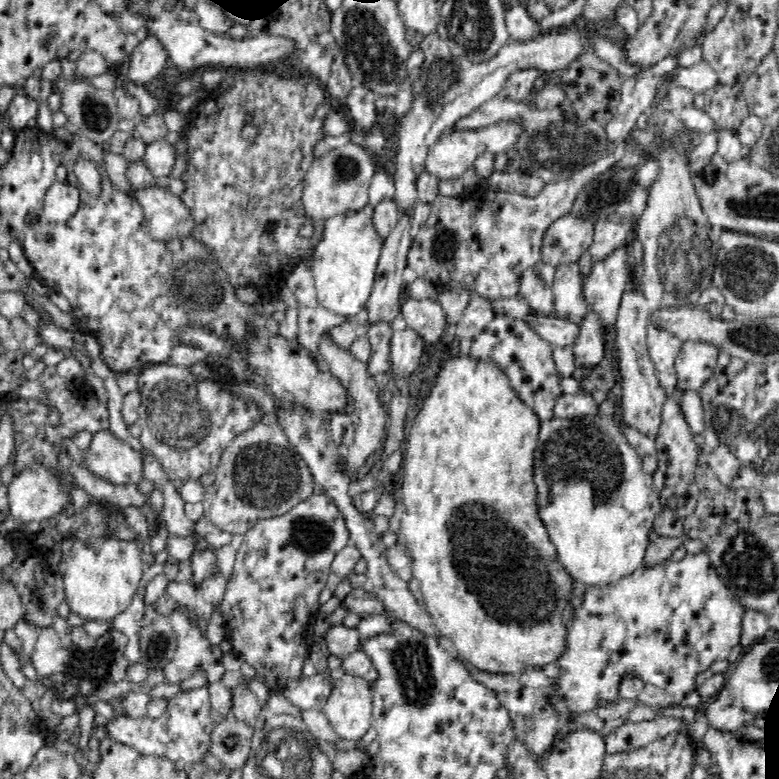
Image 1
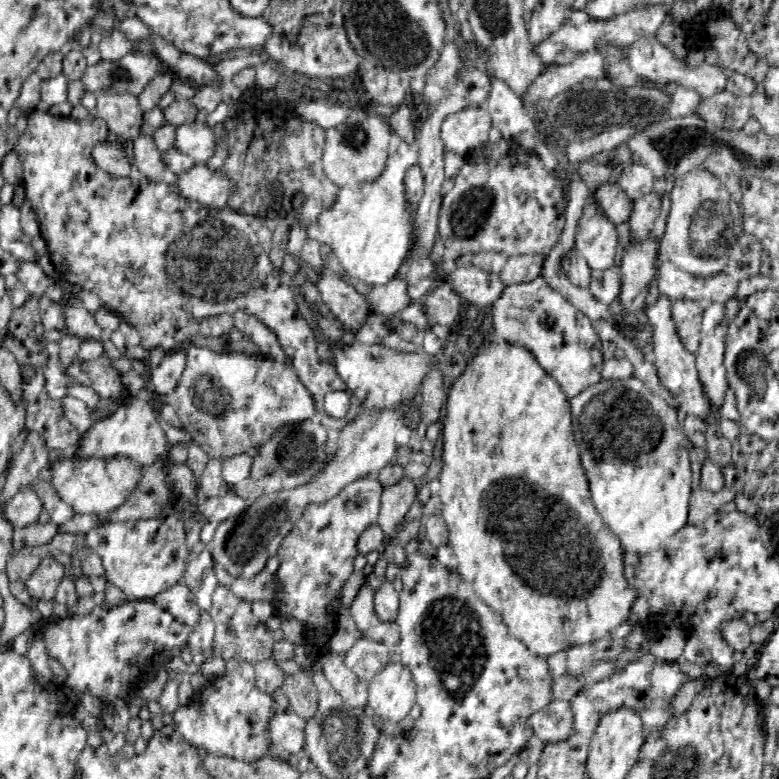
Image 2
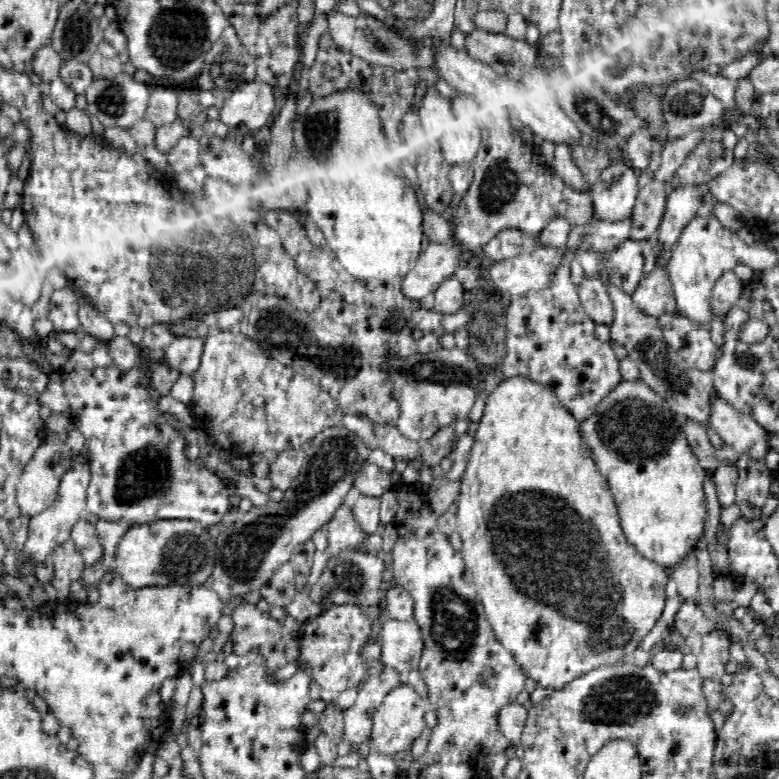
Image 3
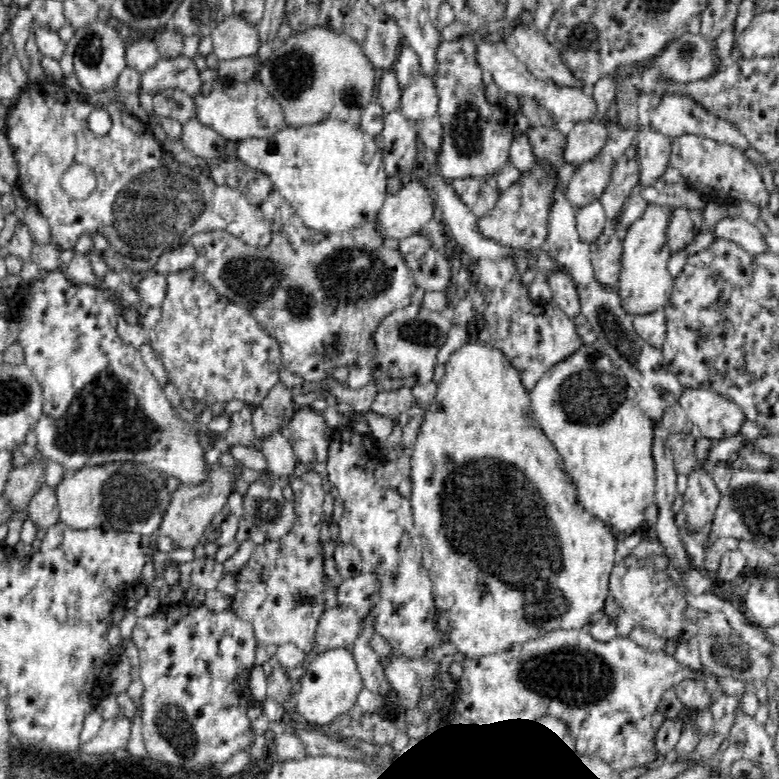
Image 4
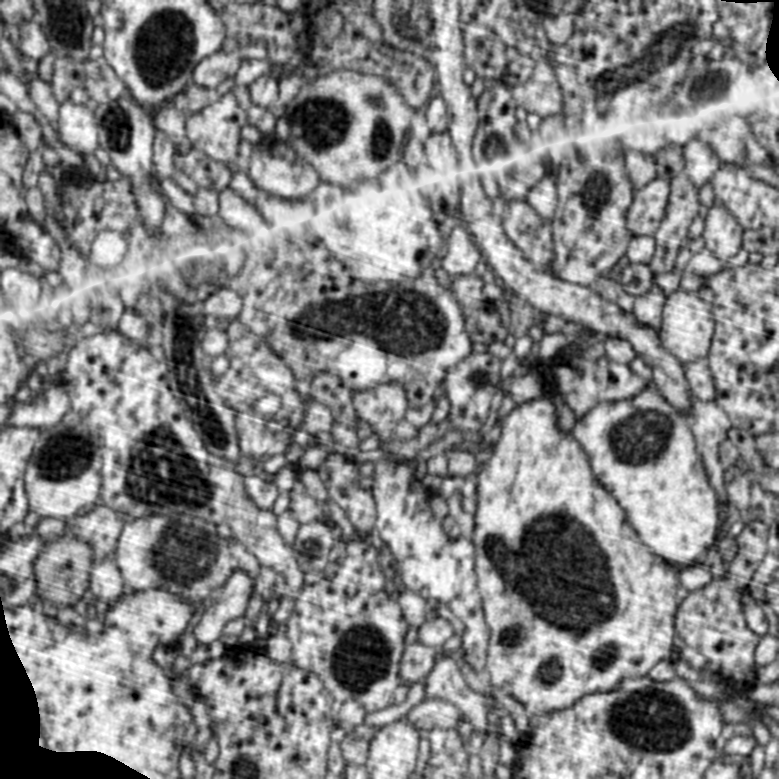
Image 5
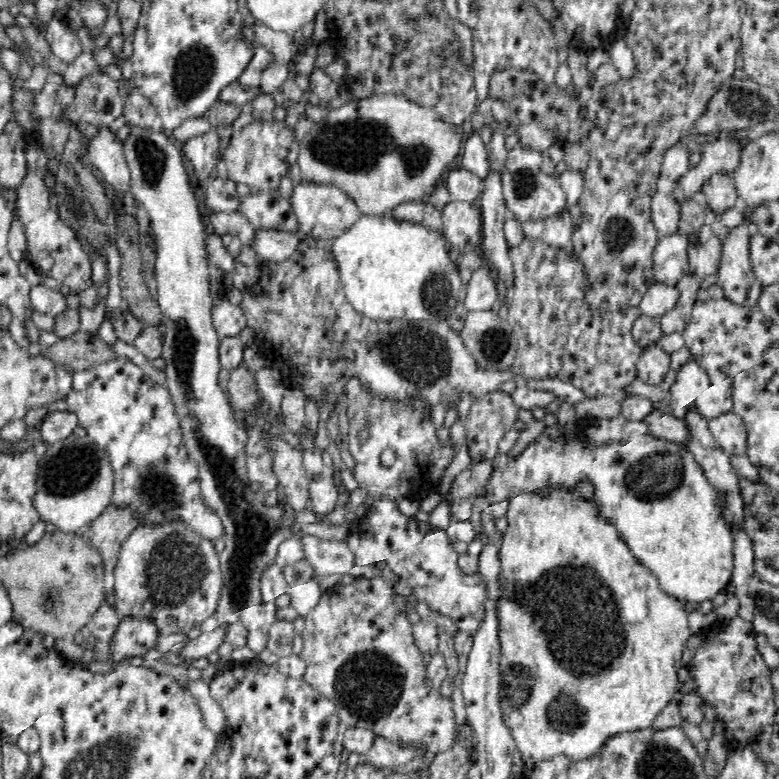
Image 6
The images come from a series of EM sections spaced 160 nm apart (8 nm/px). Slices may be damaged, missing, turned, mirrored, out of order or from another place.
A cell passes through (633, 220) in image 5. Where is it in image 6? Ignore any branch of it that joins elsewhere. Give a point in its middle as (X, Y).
(670, 254)

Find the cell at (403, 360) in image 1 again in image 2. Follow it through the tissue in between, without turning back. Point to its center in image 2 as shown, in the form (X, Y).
(442, 305)

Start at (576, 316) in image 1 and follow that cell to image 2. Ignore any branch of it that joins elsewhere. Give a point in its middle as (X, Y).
(596, 238)

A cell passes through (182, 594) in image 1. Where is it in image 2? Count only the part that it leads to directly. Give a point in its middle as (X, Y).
(261, 587)

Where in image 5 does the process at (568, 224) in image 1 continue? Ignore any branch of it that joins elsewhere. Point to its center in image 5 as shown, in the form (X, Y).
(683, 206)

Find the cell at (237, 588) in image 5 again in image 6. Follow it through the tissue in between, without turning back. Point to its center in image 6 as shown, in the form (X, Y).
(209, 641)

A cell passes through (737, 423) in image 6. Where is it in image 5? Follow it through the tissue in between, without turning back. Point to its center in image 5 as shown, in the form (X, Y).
(699, 375)

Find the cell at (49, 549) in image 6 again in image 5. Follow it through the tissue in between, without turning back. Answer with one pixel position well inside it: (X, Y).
(63, 572)

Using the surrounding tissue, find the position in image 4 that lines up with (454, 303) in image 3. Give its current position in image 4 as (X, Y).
(410, 258)

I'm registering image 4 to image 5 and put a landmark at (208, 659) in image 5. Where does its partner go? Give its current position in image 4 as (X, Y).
(147, 602)

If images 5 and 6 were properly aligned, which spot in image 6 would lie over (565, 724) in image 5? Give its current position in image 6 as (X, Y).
(567, 759)

